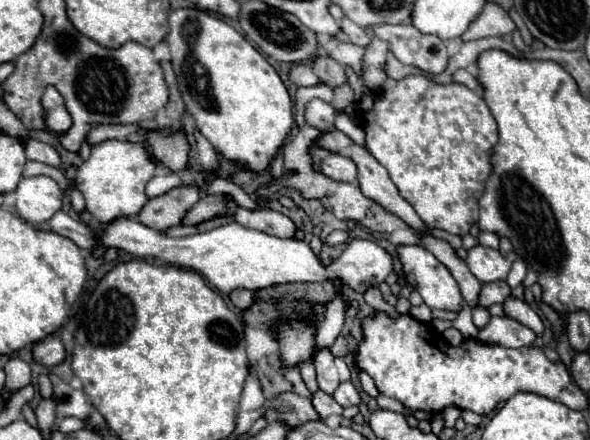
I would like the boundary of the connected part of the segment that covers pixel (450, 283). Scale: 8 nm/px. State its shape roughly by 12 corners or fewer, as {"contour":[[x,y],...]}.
{"contour":[[401,245],[407,281],[431,309],[459,311],[457,281],[431,251]]}

